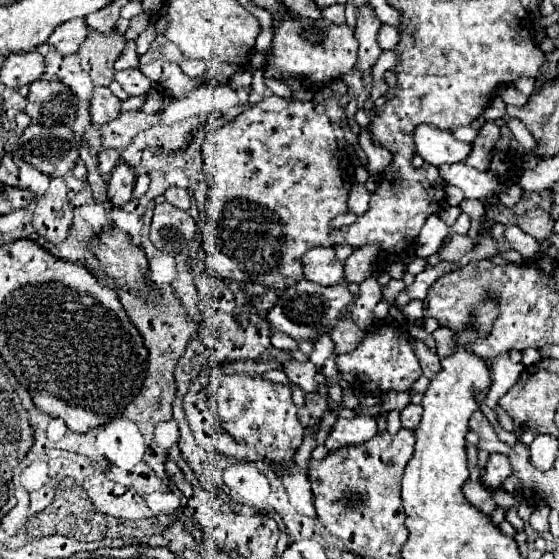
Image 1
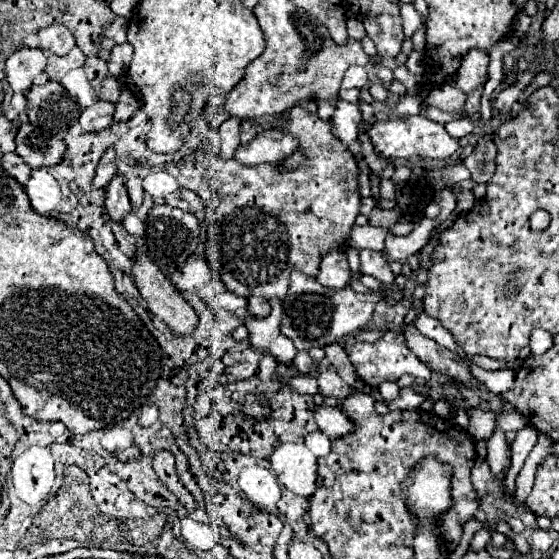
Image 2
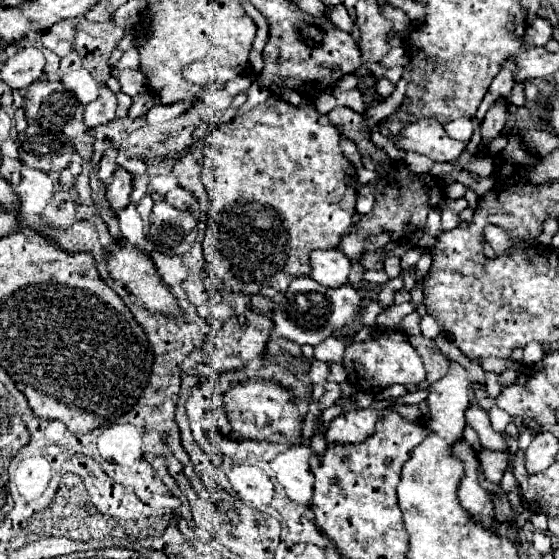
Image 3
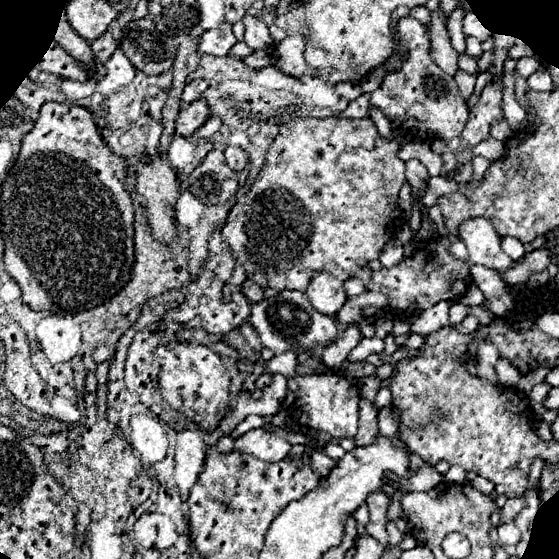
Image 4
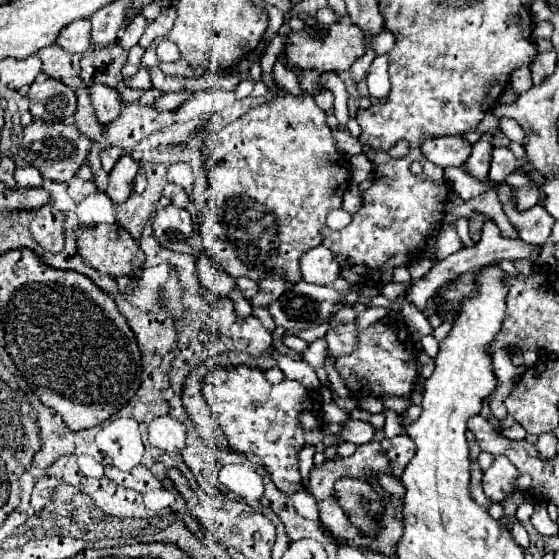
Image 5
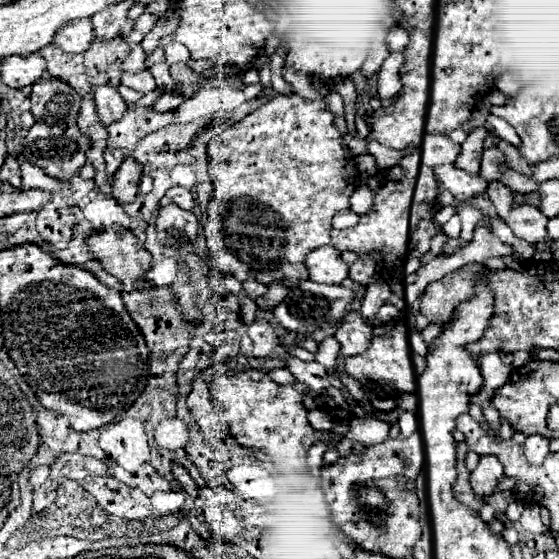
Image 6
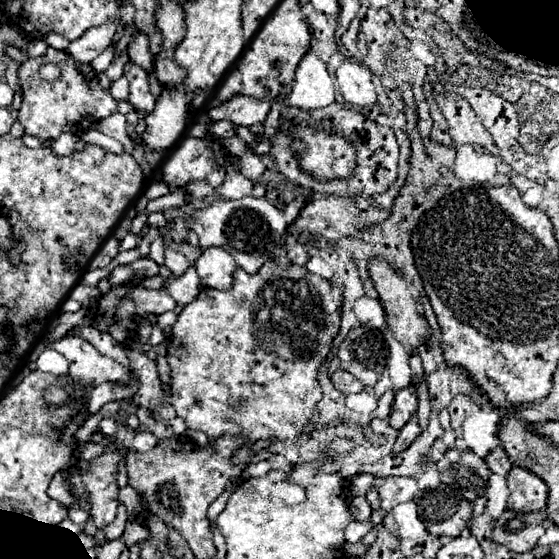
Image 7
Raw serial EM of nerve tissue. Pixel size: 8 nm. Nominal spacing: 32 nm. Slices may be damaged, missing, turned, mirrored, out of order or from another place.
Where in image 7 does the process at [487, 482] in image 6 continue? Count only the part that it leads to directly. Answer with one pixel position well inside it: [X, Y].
[138, 53]

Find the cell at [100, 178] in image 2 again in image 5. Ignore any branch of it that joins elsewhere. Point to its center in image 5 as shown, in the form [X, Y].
[110, 156]

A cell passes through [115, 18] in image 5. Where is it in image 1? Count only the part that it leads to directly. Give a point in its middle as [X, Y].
[105, 20]

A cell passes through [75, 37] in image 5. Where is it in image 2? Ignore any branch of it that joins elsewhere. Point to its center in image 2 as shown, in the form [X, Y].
[57, 38]

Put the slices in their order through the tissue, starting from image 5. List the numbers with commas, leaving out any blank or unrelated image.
5, 6, 1, 4, 3, 7, 2

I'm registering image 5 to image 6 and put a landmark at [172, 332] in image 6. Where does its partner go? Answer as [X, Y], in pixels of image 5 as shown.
[167, 332]

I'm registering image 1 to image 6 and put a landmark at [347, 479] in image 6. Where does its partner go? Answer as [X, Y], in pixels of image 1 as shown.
[334, 479]

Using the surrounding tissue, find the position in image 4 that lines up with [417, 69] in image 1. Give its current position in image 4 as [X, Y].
[506, 171]

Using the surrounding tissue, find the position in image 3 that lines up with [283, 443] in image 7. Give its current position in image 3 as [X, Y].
[220, 121]

